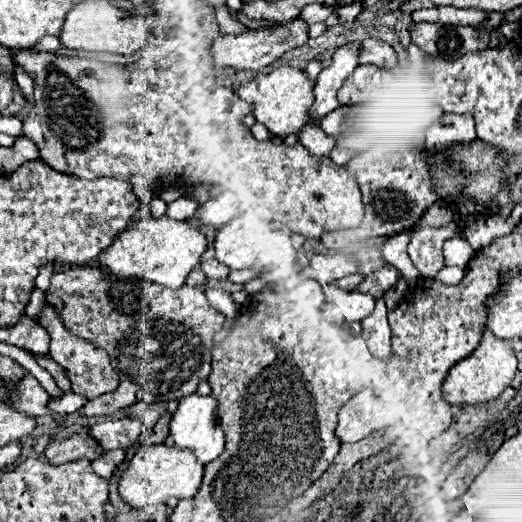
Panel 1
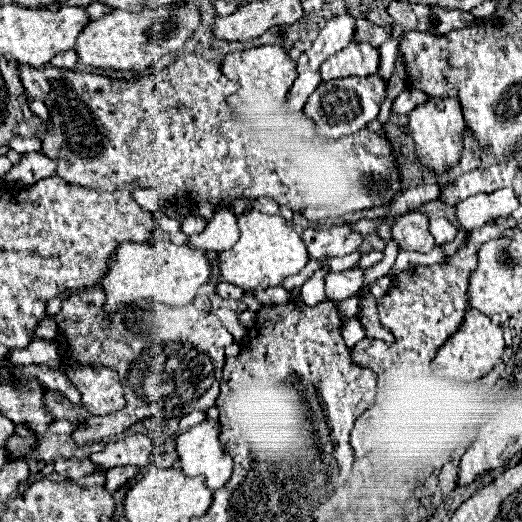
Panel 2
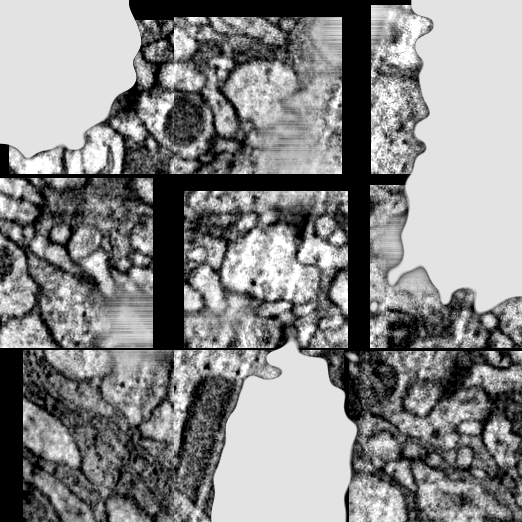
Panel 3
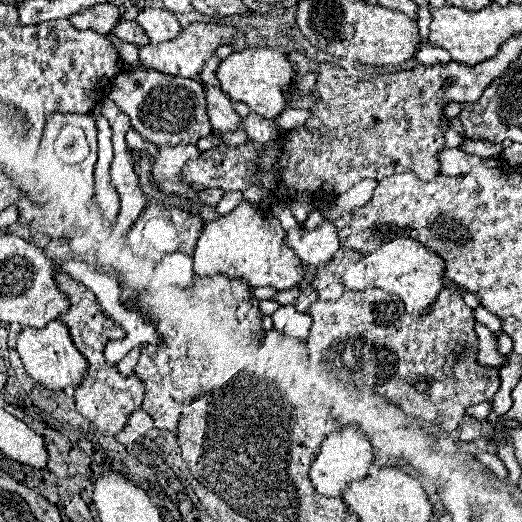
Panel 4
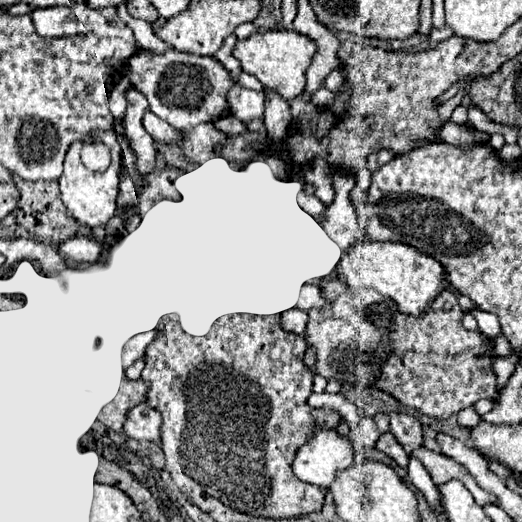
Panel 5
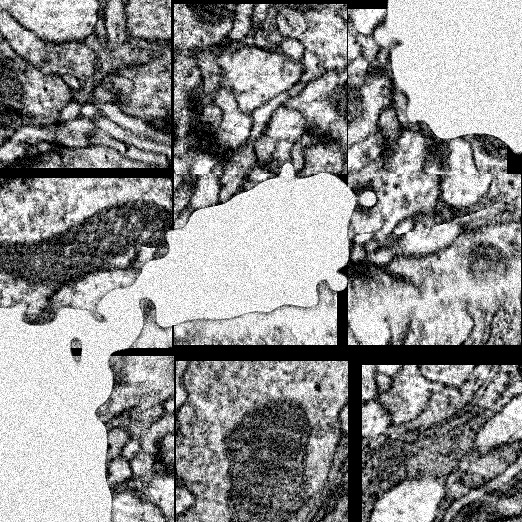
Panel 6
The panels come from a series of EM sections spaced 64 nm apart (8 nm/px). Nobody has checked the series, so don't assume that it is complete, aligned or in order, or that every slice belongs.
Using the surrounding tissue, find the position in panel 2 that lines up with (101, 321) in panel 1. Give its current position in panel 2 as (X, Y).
(113, 341)

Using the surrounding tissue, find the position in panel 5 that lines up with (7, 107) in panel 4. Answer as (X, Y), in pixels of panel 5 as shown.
(31, 117)

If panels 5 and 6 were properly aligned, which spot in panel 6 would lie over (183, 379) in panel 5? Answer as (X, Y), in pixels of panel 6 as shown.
(307, 412)

